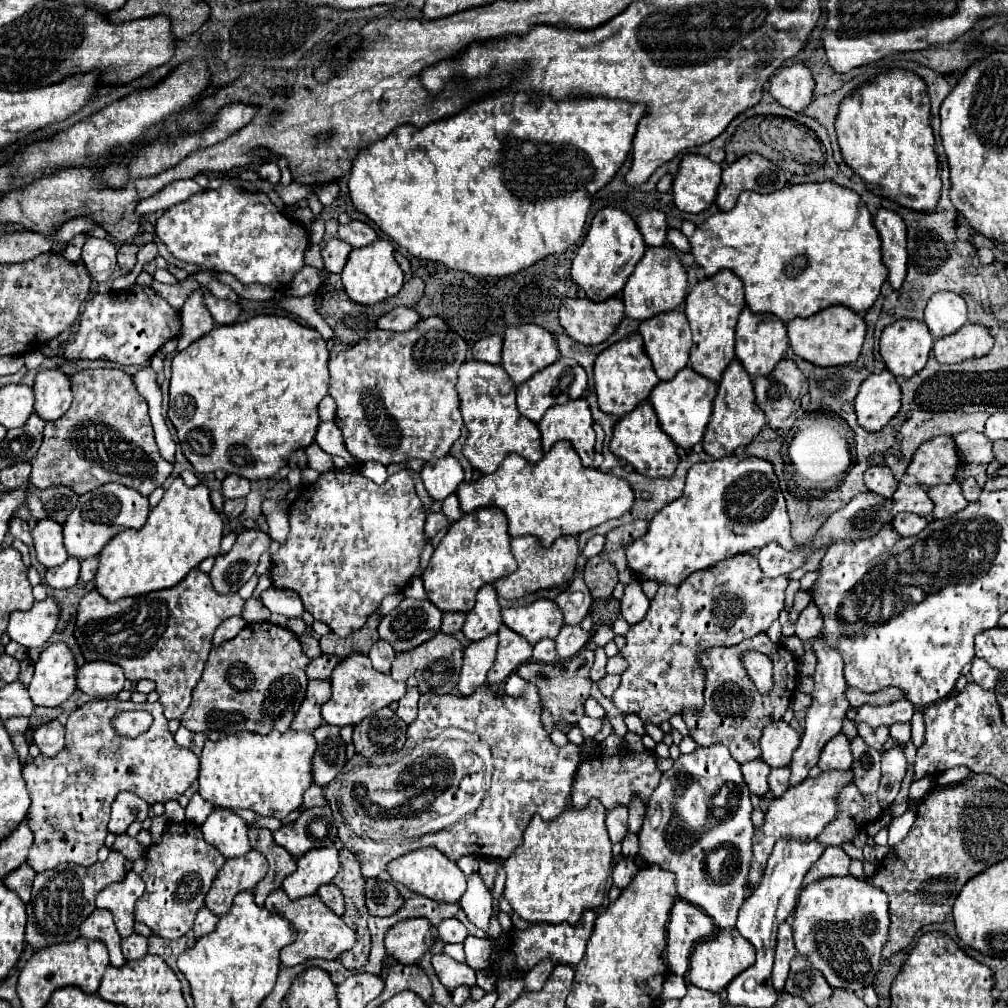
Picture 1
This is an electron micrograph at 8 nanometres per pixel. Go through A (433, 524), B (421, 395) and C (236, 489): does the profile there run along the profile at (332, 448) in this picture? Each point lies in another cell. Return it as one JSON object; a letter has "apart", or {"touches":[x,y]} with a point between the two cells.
{"A":"apart","B":{"touches":[344,443]},"C":"apart"}

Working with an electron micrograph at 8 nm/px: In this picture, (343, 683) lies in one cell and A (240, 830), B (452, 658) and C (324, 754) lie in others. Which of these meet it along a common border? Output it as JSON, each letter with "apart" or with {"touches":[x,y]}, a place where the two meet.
{"A":"apart","B":{"touches":[396,679]},"C":{"touches":[332,724]}}

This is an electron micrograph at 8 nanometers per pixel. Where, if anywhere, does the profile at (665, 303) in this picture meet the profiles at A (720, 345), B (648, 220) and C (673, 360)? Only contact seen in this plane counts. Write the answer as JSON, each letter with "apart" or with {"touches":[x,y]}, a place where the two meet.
{"A":{"touches":[685,298]},"B":{"touches":[655,246]},"C":{"touches":[660,313]}}

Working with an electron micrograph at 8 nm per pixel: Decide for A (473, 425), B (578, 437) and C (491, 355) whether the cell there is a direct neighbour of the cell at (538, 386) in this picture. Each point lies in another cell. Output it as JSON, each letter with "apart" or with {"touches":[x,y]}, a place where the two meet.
{"A":{"touches":[519,410]},"B":{"touches":[559,403]},"C":"apart"}

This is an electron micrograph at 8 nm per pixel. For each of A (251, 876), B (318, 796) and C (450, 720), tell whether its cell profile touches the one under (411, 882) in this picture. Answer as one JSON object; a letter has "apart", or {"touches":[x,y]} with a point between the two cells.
{"A":"apart","B":"apart","C":{"touches":[420,849]}}

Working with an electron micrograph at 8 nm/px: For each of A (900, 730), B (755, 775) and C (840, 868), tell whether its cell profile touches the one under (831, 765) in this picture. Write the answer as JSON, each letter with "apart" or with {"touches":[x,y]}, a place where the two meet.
{"A":"apart","B":"apart","C":"apart"}

